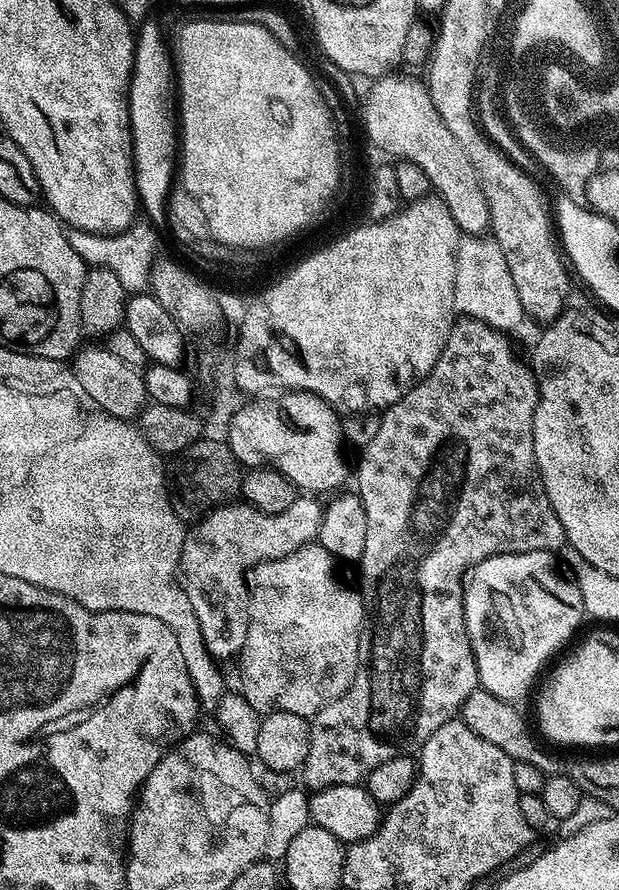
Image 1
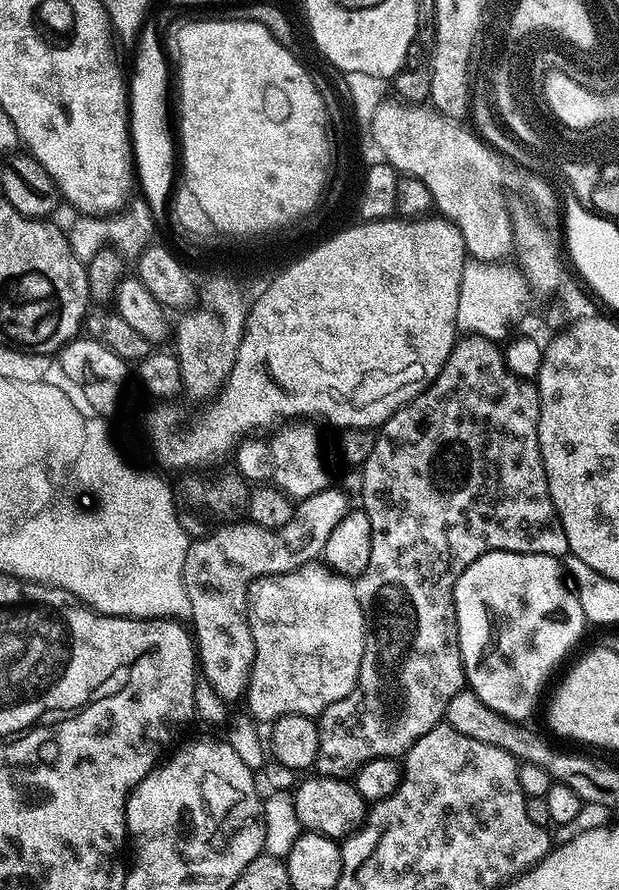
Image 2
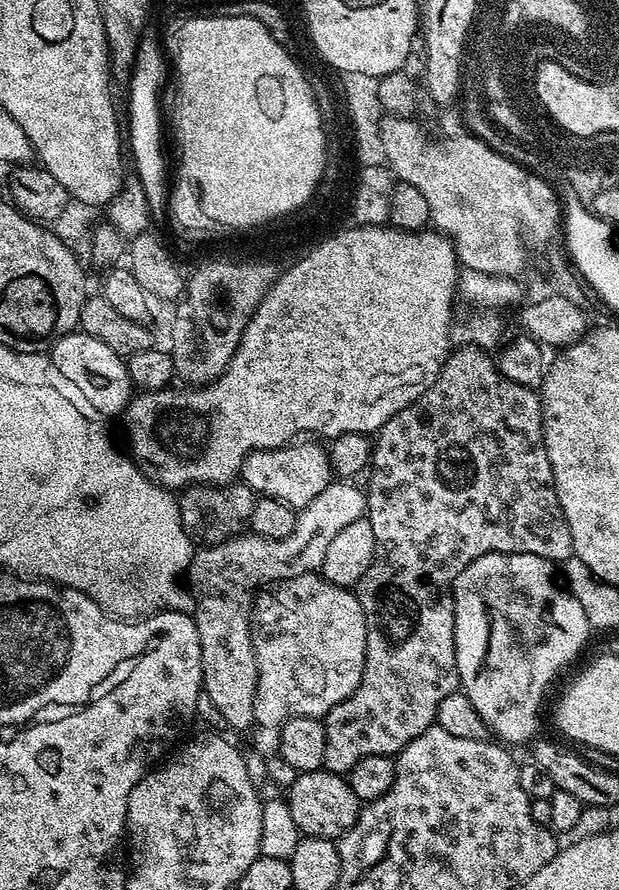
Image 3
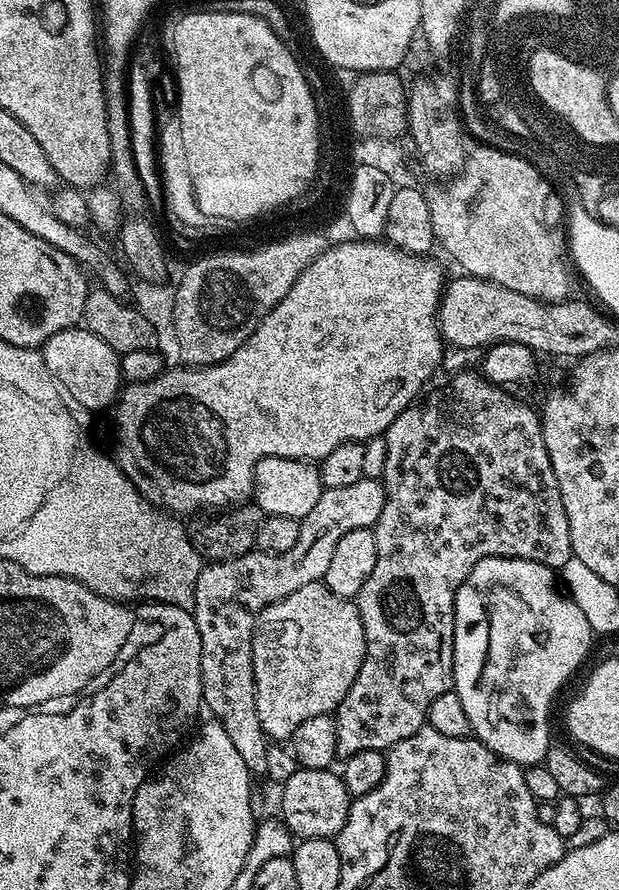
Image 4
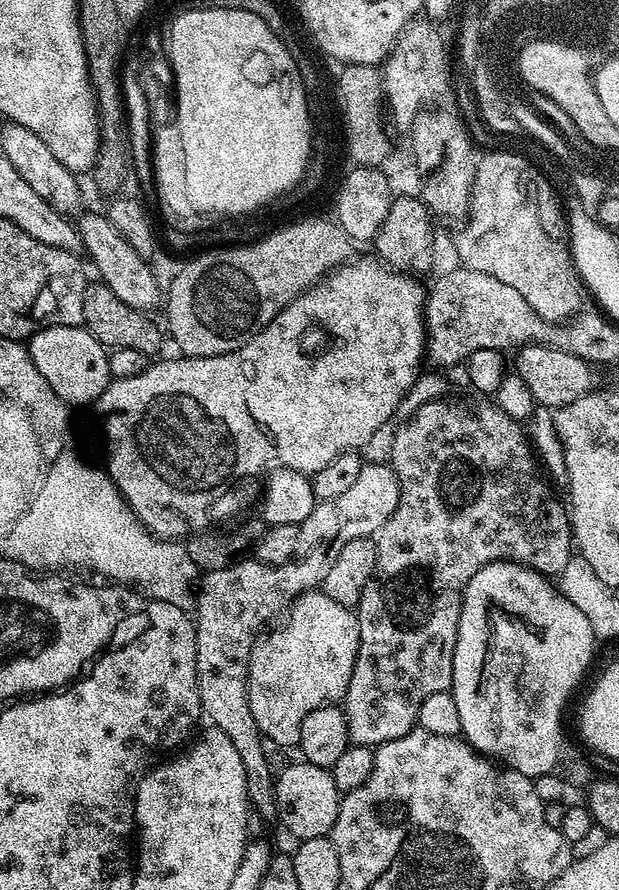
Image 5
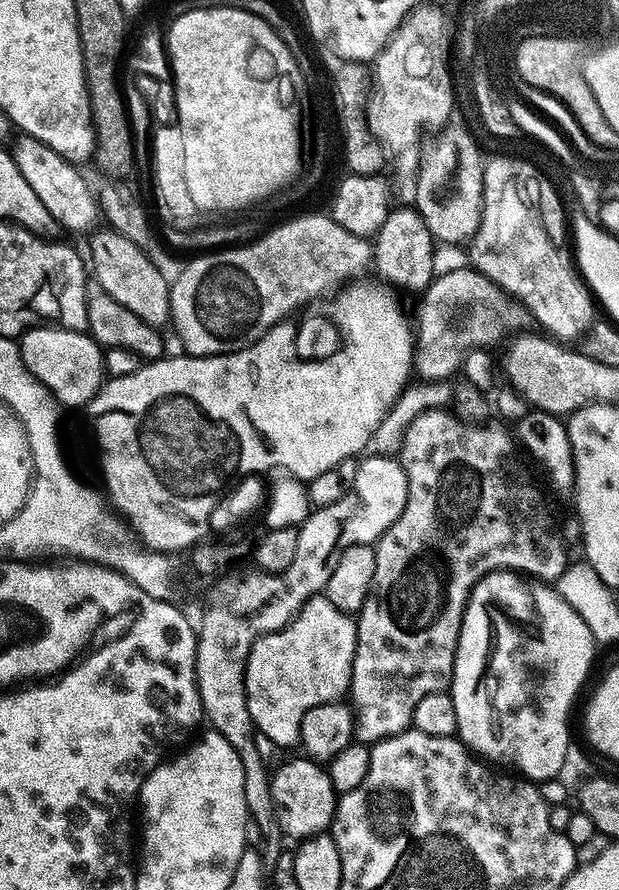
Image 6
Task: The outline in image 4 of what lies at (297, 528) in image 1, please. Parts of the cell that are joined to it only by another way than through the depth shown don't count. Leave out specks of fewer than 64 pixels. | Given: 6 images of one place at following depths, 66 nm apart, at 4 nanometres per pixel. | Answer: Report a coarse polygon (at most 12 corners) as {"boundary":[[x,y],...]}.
{"boundary":[[384,485],[325,488],[277,556],[201,567],[202,704],[253,777],[252,635],[263,608],[323,581],[334,546],[372,528]]}

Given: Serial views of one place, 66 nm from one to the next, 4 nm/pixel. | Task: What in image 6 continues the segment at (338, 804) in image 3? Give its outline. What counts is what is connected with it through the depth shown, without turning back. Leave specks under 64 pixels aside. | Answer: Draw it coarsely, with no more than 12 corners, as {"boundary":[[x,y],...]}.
{"boundary":[[288,760],[270,776],[289,841],[327,833],[338,794],[327,767]]}

